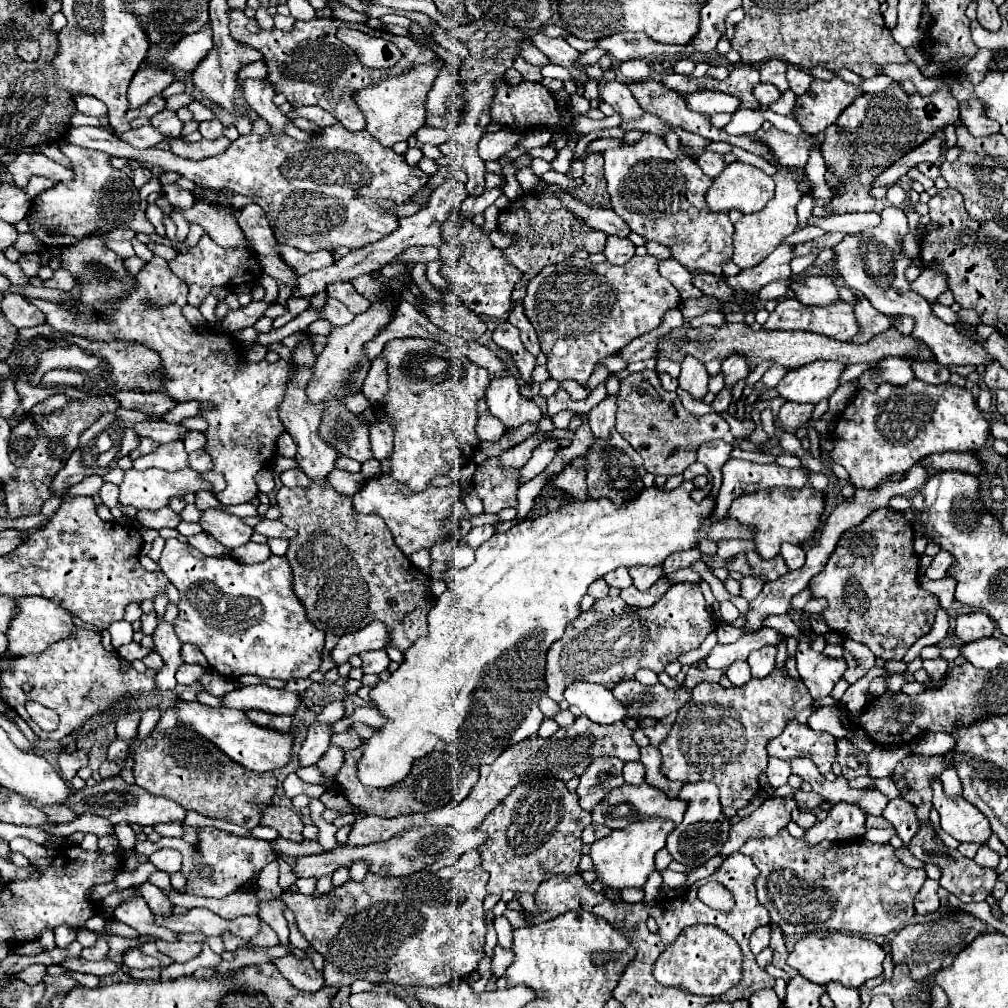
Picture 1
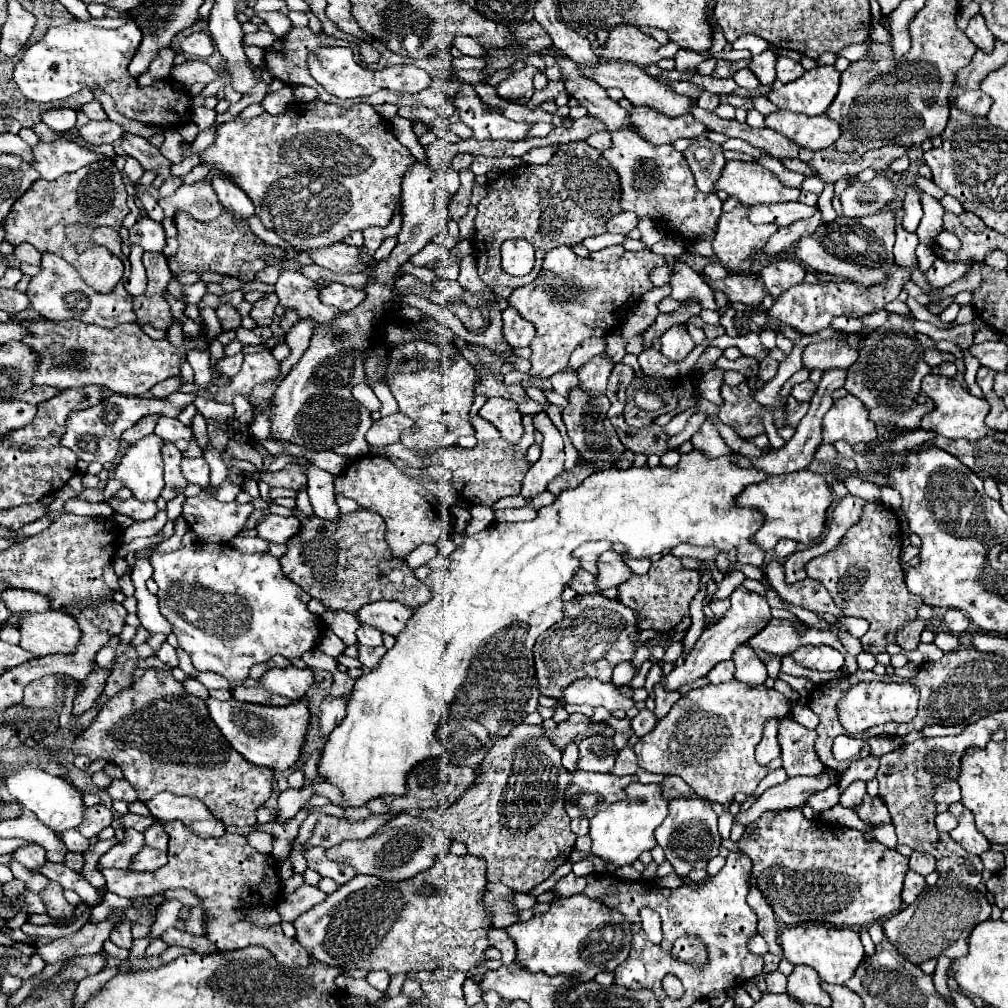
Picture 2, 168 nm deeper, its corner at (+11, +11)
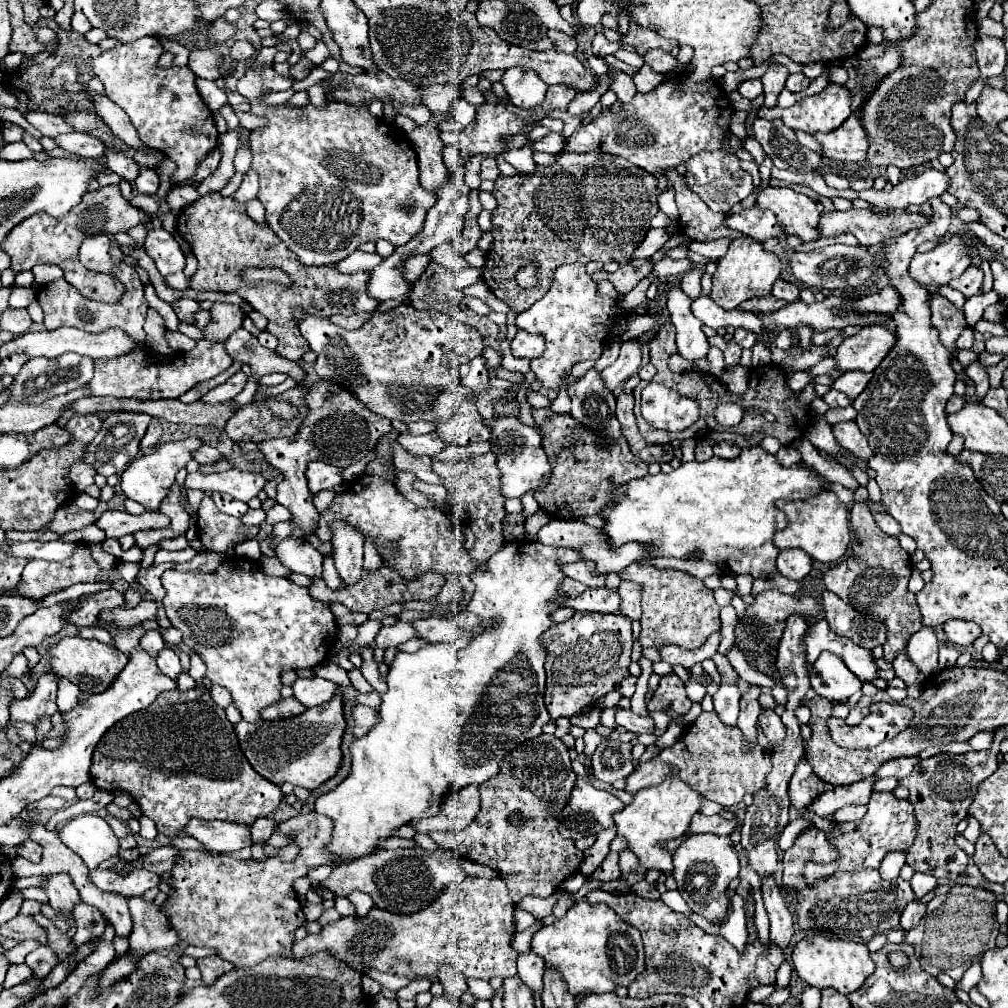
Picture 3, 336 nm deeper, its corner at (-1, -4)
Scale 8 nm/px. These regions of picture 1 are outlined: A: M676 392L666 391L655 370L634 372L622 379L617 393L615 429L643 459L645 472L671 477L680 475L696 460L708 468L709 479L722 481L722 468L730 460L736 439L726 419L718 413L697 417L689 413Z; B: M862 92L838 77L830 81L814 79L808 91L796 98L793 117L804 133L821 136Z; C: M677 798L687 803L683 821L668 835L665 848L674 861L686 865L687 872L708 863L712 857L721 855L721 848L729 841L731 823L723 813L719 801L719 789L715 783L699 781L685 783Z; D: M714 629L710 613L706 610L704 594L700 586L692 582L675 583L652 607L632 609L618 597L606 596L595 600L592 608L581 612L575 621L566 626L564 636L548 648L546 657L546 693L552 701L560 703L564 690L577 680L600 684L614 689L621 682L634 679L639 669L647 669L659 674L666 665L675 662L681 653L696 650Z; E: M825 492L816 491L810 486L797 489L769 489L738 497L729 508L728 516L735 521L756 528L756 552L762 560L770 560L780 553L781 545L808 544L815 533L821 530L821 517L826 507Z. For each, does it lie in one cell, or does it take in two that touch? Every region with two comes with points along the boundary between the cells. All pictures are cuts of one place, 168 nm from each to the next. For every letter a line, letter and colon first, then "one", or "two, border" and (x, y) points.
A: two, border (733, 445), (721, 439), (711, 439), (702, 443), (696, 449), (697, 459)
B: one
C: one
D: one
E: one

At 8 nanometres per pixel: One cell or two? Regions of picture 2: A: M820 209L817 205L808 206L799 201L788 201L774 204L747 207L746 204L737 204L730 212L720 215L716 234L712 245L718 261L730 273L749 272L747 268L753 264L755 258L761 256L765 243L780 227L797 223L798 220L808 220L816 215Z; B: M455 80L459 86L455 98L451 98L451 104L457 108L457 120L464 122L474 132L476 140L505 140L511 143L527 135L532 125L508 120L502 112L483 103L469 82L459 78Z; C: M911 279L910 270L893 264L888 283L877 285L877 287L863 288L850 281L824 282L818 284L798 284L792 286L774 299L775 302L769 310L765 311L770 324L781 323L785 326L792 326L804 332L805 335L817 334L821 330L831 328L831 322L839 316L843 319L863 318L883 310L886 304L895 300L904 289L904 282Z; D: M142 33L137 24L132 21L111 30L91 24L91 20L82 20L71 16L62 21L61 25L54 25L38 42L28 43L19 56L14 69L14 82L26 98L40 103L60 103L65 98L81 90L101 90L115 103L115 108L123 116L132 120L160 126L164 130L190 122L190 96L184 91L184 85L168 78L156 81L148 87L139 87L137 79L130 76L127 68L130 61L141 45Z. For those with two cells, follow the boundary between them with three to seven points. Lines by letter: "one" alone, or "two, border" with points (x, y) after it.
A: two, border (750, 207), (747, 216), (754, 223), (771, 222), (779, 227)
B: one
C: one
D: one

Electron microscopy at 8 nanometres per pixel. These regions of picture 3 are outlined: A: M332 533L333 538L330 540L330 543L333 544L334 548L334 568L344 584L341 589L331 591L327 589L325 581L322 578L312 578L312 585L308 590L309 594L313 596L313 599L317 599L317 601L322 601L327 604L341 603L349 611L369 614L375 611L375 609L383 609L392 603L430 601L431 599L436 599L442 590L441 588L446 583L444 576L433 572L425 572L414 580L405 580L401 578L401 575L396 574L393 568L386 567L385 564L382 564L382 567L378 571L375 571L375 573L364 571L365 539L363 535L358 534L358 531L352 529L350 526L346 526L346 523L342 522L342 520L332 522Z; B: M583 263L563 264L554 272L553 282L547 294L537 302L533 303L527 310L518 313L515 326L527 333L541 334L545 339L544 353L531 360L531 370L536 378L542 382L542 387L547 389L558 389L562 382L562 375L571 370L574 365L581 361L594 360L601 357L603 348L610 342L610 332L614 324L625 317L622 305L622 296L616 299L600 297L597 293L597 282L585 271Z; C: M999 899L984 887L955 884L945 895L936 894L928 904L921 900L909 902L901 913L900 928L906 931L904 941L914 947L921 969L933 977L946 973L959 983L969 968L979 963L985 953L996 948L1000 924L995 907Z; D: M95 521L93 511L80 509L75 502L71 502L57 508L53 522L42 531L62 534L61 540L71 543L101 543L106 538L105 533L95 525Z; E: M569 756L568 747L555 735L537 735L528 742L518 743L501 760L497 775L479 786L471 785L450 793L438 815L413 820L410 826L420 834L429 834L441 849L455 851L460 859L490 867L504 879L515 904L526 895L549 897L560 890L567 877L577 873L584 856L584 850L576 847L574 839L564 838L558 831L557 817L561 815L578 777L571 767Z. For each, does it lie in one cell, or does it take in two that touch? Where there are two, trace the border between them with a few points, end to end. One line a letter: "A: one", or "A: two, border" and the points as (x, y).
A: two, border (363, 569), (358, 582), (344, 585)
B: one
C: two, border (927, 904), (920, 920), (906, 931)
D: two, border (93, 522), (77, 529), (62, 534)
E: two, border (478, 786), (480, 807), (467, 826), (460, 830), (434, 830), (429, 834)

